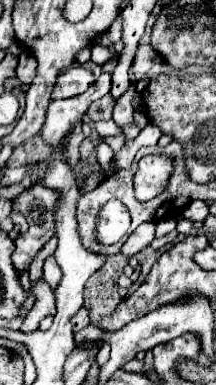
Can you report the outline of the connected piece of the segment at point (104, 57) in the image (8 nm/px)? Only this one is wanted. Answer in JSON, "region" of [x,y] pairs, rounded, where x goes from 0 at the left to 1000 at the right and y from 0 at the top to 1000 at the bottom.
{"region":[[[435,117],[435,122],[426,122],[426,148],[417,148],[426,164],[481,169],[509,148],[519,148],[519,138],[509,138],[500,127],[481,127],[481,122],[463,122],[463,117]]]}

